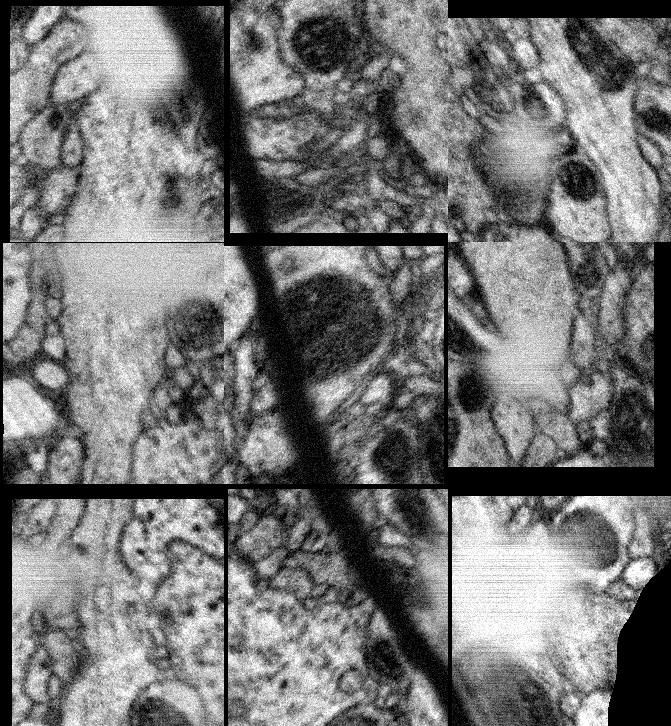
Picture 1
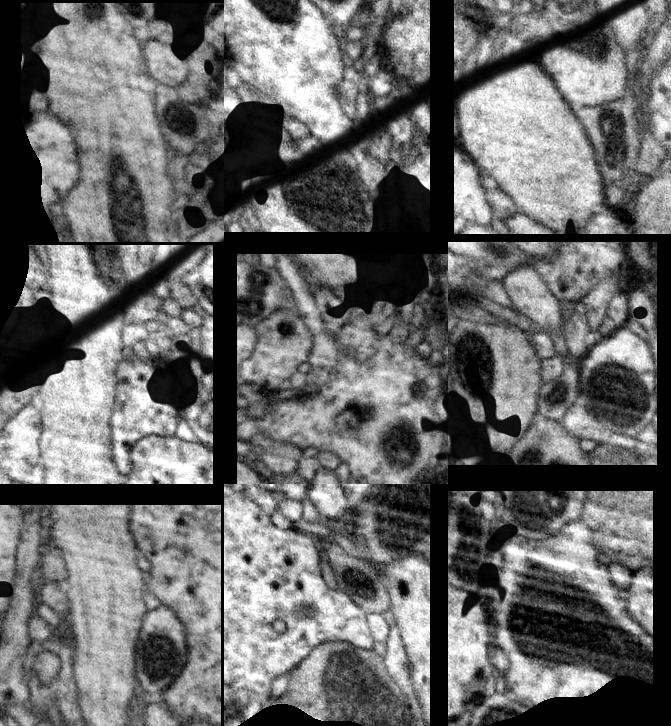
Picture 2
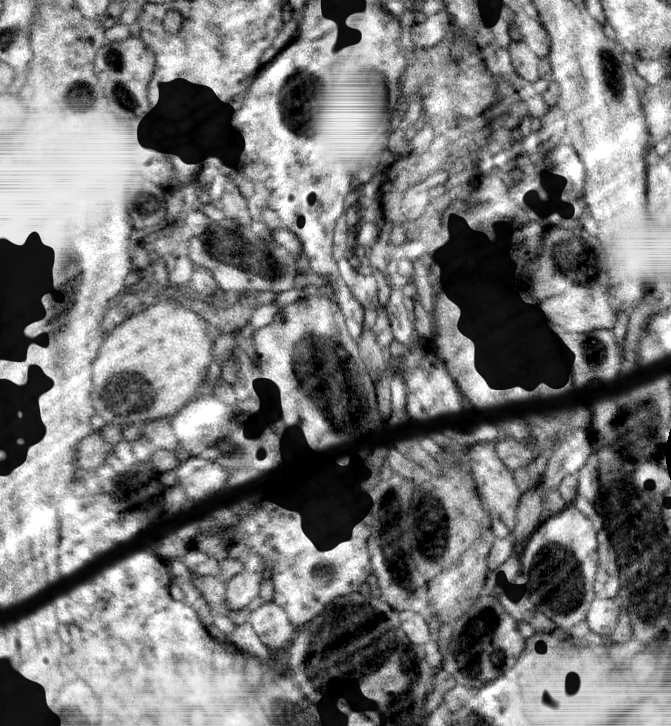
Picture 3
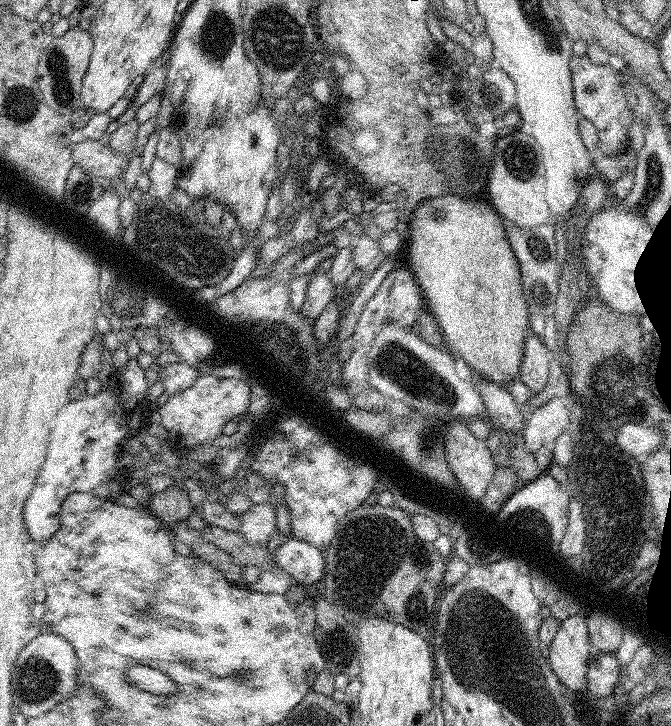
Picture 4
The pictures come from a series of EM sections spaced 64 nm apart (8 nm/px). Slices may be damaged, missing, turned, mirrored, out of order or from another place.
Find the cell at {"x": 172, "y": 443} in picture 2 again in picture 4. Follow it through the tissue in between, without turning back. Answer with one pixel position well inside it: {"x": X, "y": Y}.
{"x": 135, "y": 606}

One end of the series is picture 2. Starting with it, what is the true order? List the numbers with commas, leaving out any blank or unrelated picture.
2, 3, 4, 1

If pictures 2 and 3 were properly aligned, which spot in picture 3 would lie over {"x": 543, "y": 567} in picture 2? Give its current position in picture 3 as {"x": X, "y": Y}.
{"x": 475, "y": 723}

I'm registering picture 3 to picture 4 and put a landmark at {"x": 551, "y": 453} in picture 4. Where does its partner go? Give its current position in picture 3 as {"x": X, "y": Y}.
{"x": 575, "y": 482}

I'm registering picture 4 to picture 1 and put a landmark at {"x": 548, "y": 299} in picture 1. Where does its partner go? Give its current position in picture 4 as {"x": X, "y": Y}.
{"x": 501, "y": 314}

